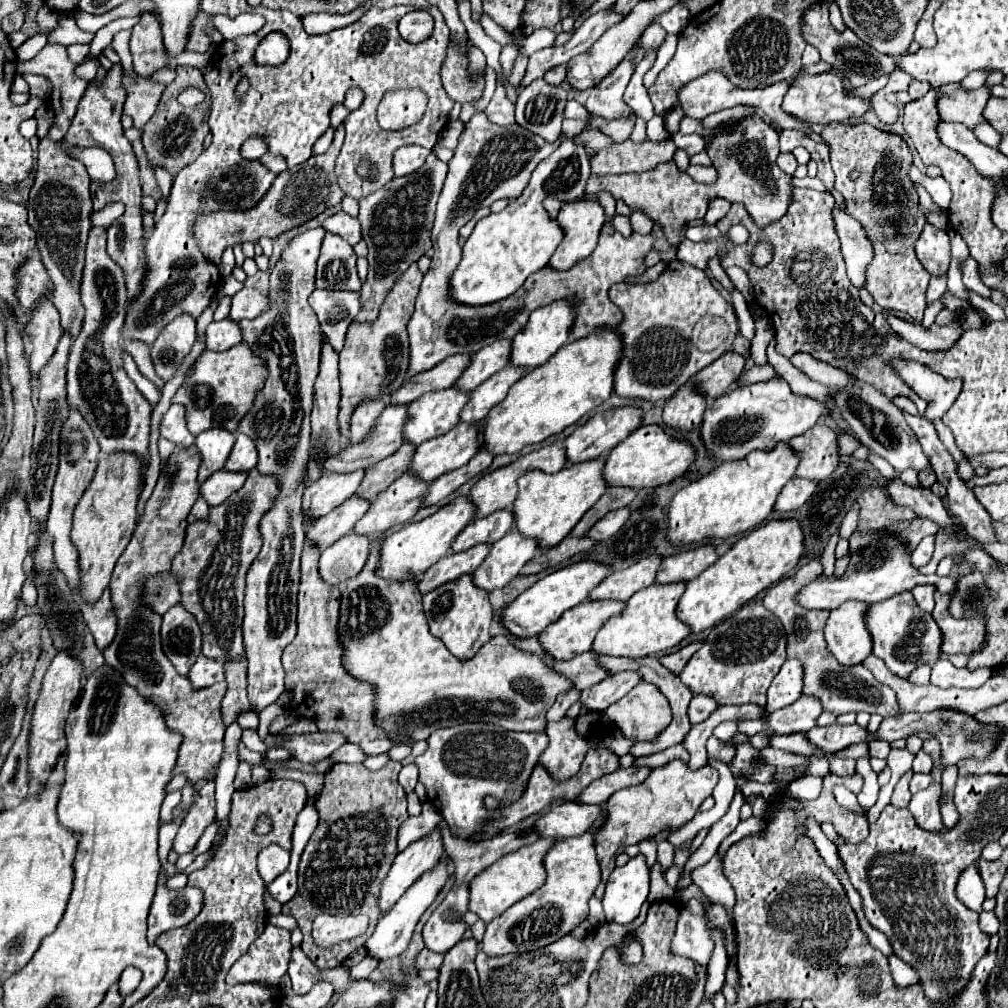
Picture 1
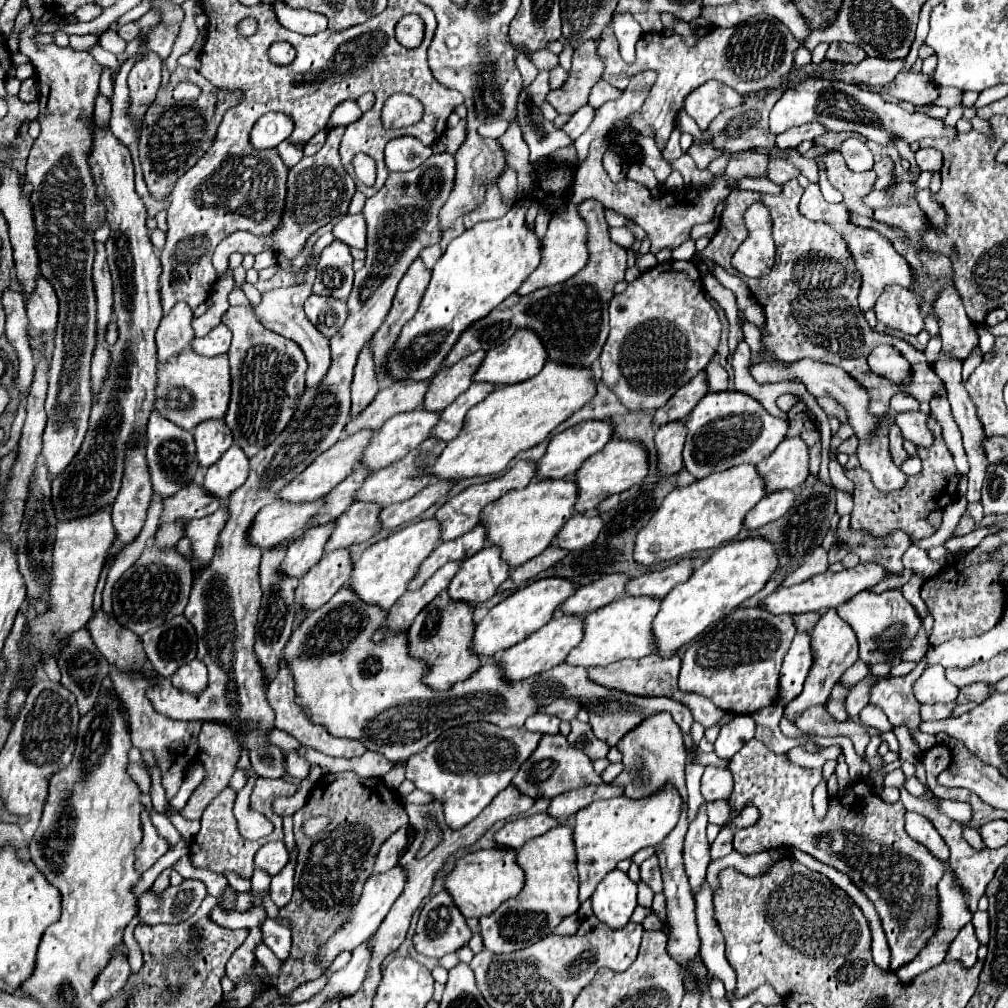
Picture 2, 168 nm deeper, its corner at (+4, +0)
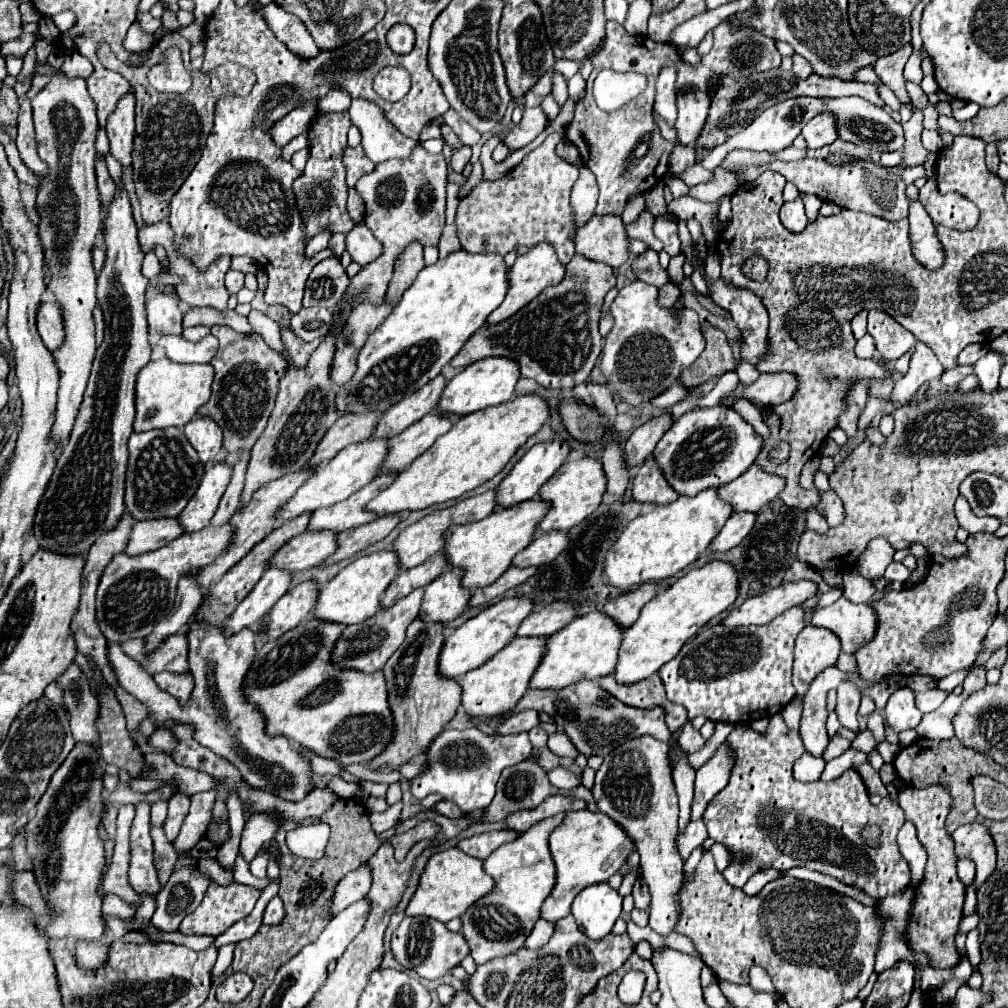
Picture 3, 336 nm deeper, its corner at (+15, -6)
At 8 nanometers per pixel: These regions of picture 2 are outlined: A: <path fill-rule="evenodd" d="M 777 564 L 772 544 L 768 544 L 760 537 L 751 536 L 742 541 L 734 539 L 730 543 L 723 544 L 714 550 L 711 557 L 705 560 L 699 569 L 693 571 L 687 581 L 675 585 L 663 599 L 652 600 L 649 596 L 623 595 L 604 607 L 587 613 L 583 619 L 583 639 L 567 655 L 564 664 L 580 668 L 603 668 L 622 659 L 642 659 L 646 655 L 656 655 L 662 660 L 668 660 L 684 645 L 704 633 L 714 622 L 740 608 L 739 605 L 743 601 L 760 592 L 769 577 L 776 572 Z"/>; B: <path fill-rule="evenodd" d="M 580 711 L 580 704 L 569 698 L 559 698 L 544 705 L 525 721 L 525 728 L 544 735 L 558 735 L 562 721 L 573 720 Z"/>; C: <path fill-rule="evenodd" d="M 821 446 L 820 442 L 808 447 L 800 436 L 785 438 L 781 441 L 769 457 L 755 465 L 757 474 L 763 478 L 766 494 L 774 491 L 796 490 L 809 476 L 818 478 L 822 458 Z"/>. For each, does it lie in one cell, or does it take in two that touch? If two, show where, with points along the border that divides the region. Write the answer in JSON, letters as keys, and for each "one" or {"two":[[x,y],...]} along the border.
{"A":{"two":[[660,600],[658,610],[651,622],[653,654]]},"B":{"two":[[537,712],[554,715],[561,721]]},"C":{"two":[[808,447],[807,467],[810,475]]}}

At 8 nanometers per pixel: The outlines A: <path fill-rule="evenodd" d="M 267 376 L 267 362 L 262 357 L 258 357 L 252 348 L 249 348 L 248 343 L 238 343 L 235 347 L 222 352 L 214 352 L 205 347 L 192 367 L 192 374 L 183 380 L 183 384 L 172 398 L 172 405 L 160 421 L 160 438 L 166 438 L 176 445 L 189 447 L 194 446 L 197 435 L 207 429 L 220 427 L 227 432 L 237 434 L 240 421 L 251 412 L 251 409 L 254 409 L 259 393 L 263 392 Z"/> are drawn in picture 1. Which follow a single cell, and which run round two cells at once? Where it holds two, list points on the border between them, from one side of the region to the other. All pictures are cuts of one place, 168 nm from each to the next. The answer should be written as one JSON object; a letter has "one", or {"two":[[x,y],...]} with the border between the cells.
{"A":{"two":[[172,403],[179,402],[184,406],[186,410],[186,428],[195,437]]}}

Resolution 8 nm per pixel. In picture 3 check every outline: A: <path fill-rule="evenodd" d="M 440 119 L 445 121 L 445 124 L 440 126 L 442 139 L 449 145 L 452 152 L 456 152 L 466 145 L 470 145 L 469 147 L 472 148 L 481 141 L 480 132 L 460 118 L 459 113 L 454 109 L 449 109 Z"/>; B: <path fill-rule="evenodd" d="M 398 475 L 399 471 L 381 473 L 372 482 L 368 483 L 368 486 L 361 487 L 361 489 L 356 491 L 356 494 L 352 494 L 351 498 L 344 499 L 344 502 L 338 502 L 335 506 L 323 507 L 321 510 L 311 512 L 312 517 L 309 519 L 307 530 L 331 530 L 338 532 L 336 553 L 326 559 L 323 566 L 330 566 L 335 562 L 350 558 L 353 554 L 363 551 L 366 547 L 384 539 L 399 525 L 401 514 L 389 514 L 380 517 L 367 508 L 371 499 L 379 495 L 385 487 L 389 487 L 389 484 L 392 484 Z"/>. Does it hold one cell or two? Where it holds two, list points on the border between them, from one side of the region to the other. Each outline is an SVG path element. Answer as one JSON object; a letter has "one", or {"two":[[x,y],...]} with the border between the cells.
{"A":{"two":[[445,124],[455,134],[463,145]]},"B":{"two":[[378,517],[358,526],[338,532]]}}

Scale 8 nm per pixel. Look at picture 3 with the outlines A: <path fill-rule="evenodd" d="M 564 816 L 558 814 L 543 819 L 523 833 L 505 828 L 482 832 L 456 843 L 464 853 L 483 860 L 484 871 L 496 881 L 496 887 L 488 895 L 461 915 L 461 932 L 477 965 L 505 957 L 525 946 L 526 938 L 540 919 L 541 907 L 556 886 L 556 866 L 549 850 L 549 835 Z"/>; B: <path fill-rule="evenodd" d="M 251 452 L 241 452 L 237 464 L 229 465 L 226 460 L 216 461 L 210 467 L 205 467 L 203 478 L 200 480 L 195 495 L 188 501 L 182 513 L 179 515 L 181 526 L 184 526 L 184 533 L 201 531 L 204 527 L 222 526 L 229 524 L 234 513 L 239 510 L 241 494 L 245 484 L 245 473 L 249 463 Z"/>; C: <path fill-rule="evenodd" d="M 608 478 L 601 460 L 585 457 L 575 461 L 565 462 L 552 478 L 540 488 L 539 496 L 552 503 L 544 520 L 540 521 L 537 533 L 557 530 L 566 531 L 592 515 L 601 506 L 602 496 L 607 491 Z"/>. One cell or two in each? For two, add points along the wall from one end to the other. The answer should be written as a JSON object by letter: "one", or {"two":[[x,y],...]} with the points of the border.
{"A":{"two":[[520,835],[510,842],[501,844],[483,860]]},"B":{"two":[[233,466],[229,482],[209,520],[210,525]]},"C":"one"}

